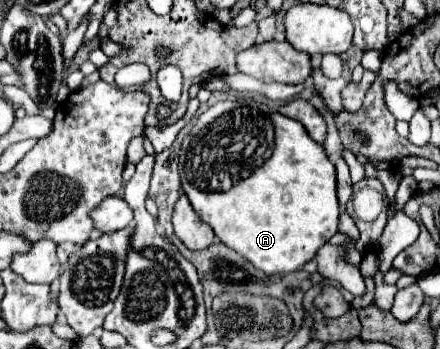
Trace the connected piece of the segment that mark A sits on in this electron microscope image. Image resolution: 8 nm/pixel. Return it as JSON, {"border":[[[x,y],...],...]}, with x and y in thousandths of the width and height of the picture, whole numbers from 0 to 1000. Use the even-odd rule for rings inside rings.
{"border":[[[575,287],[493,292],[489,304],[480,304],[470,321],[461,321],[448,338],[443,361],[420,390],[411,436],[407,436],[407,510],[411,510],[411,539],[416,539],[420,562],[430,567],[448,619],[484,653],[489,676],[511,705],[520,705],[534,722],[543,722],[548,734],[557,734],[580,768],[598,774],[602,785],[670,779],[670,774],[689,768],[689,756],[702,751],[739,693],[748,693],[748,682],[766,665],[766,648],[770,648],[770,579],[766,579],[766,550],[761,550],[761,476],[748,464],[734,418],[711,407],[707,390],[693,378],[693,367],[684,355],[675,355],[675,344],[657,344],[657,338],[639,332],[634,321],[620,321],[611,304],[575,292]]]}

